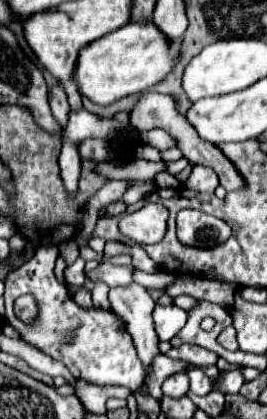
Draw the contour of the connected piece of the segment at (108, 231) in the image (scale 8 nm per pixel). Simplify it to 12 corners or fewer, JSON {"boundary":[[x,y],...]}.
{"boundary":[[101,218],[93,234],[111,240],[123,236],[115,218]]}

